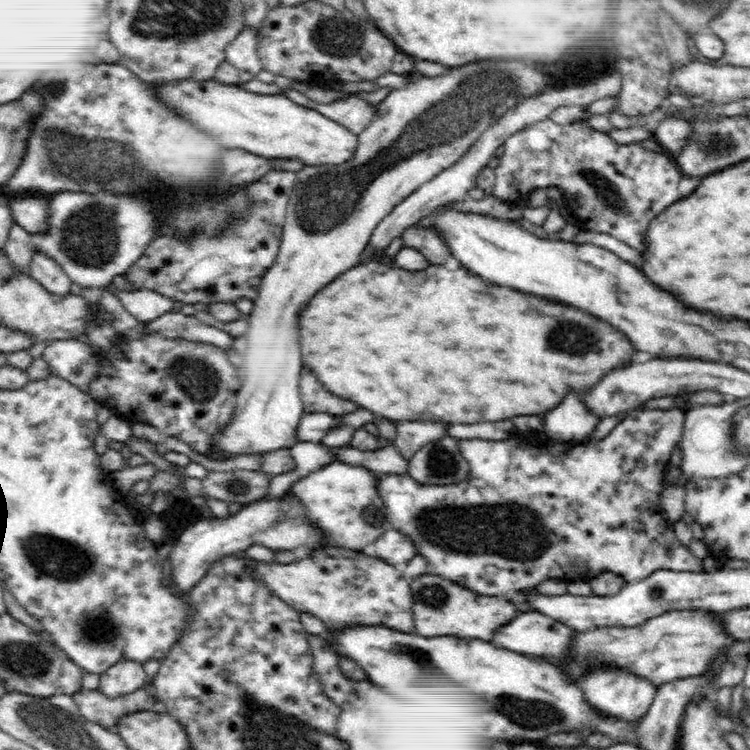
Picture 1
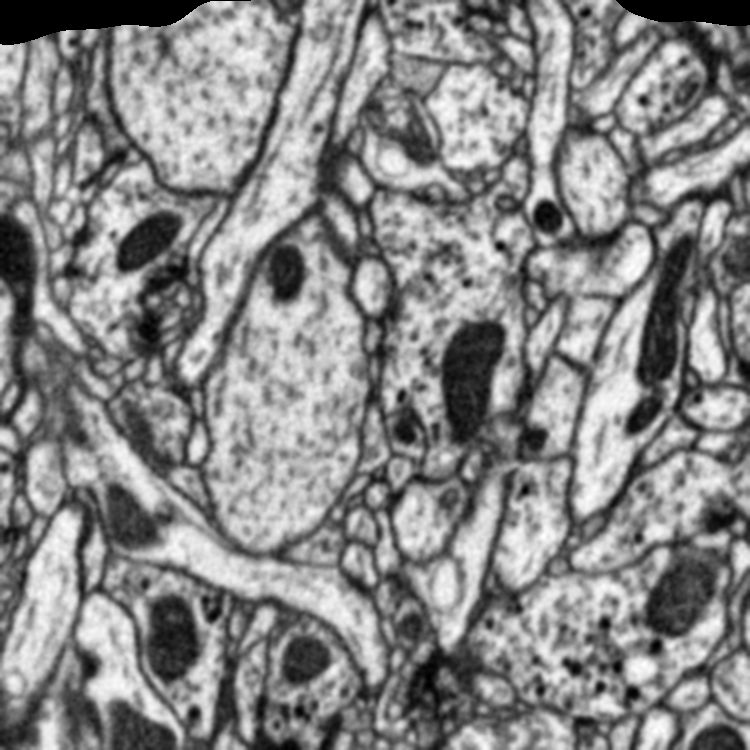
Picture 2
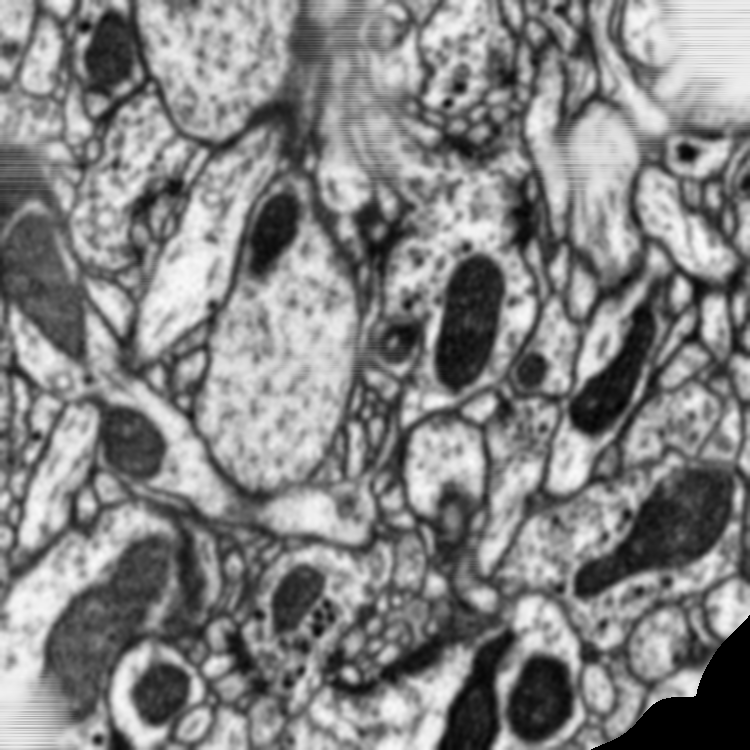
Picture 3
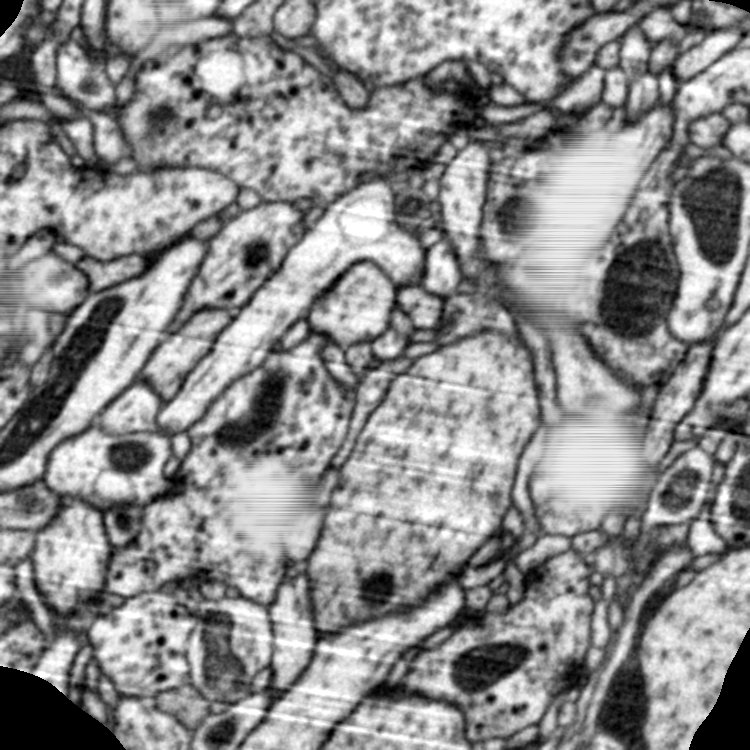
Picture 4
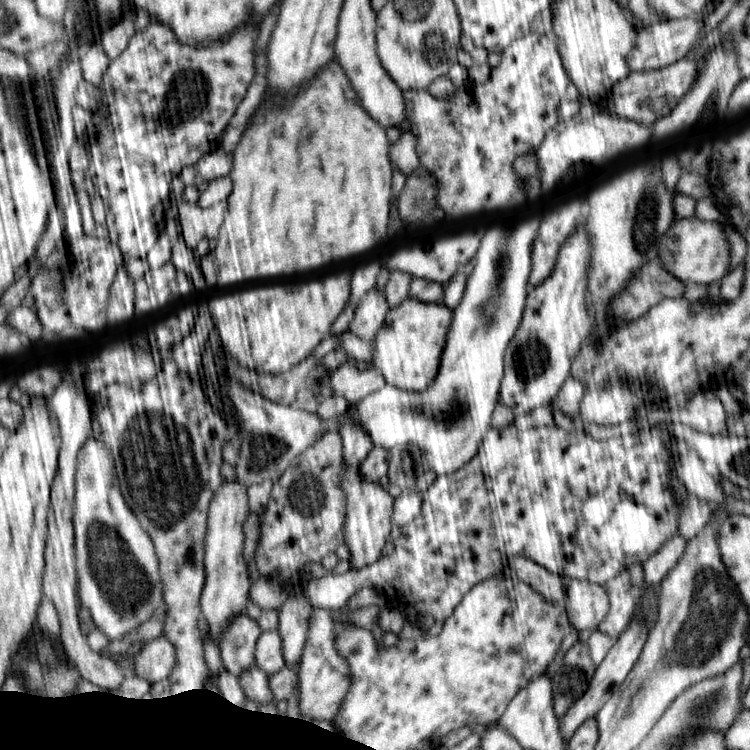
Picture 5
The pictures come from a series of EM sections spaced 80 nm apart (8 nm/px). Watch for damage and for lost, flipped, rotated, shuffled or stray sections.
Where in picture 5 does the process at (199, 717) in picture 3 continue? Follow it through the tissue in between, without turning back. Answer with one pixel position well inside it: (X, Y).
(155, 661)

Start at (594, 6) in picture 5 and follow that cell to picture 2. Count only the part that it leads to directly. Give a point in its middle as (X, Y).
(590, 175)

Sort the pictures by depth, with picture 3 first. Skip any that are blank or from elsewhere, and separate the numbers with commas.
3, 1, 2, 4, 5

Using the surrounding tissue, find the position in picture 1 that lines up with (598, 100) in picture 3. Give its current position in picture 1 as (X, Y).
(704, 640)

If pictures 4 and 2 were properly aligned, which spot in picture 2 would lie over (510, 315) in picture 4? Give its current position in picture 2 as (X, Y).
(274, 561)

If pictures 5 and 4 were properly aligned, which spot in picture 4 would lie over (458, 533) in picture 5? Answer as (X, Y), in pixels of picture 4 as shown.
(388, 132)

